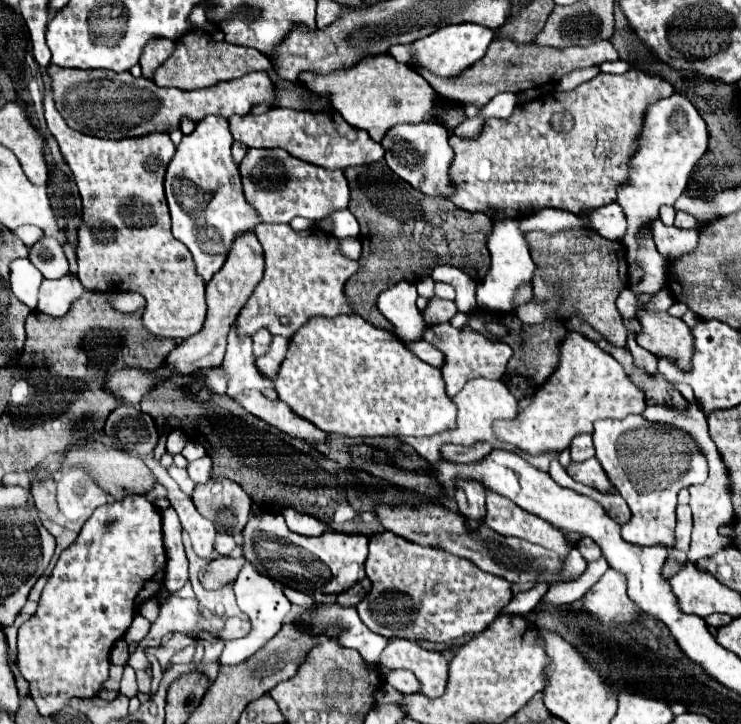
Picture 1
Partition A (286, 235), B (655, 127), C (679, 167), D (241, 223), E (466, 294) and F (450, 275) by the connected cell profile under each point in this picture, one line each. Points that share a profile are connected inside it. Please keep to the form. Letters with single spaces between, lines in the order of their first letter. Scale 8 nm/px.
A
B C
D
E F

